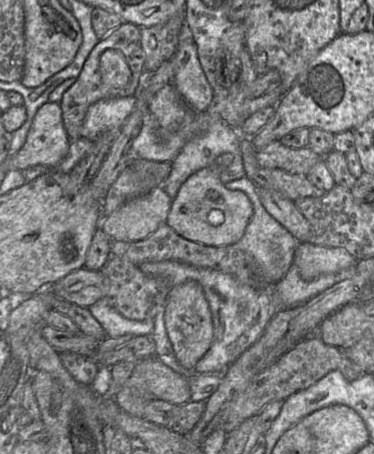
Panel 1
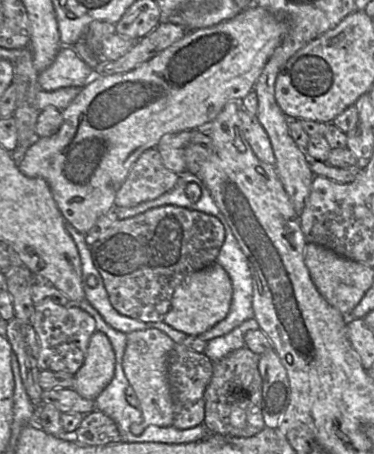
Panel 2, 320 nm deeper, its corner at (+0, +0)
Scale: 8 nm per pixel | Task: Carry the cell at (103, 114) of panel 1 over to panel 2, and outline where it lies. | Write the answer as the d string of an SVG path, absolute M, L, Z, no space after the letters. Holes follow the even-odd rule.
M63 46L54 62L39 74L39 85L43 91L55 91L64 87L83 88L94 71L83 61L73 47Z

